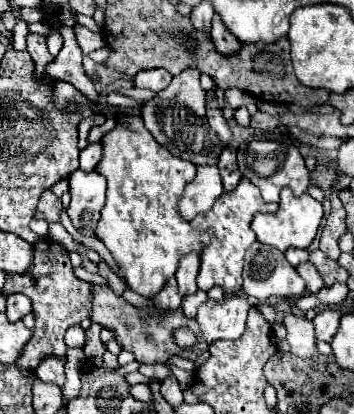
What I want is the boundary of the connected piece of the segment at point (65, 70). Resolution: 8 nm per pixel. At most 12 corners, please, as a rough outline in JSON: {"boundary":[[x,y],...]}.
{"boundary":[[62,25],[64,40],[46,75],[72,84],[102,108],[93,83],[84,73],[84,54],[73,28]]}

